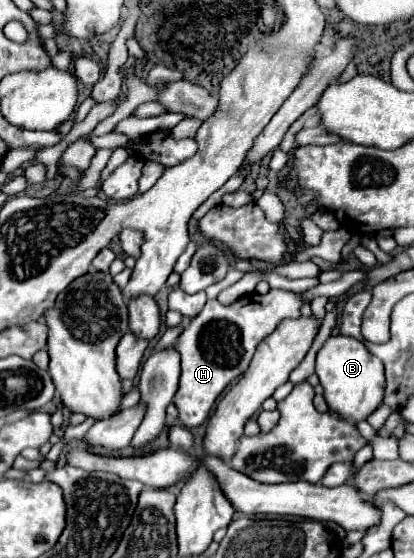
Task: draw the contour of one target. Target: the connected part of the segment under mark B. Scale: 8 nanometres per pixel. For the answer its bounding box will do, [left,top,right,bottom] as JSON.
[316,334,384,422]

